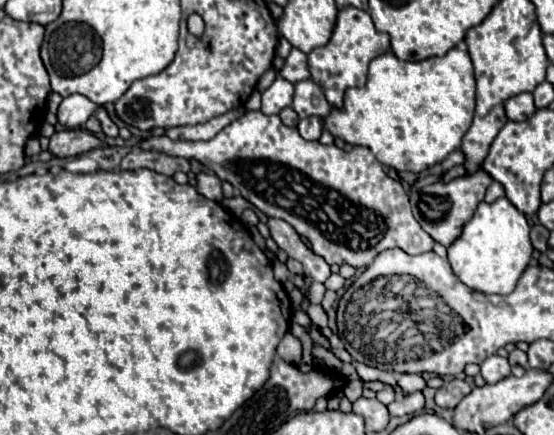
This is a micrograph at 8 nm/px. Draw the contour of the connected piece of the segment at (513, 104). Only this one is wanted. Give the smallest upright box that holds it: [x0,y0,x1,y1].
[506,92,536,120]

